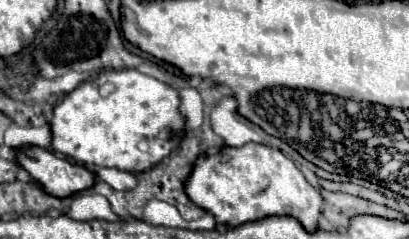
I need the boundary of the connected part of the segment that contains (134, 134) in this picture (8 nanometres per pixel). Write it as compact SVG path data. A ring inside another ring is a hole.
M104 70L98 78L82 82L76 90L72 90L54 106L50 120L52 150L86 166L144 172L158 164L162 158L166 158L174 148L178 148L184 136L184 118L178 112L178 106L178 92L148 74L142 74L138 70ZM138 144L148 144L148 150L140 150Z

